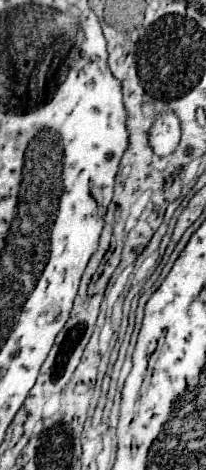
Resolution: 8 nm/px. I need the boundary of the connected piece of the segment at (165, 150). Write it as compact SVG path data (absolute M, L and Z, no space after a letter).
M174 113L158 117L150 129L150 145L158 157L170 155L180 141L180 121Z

